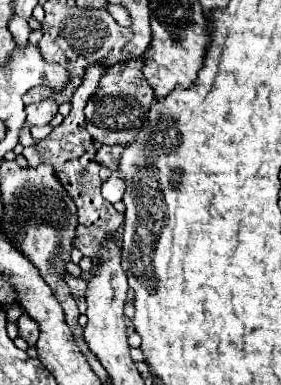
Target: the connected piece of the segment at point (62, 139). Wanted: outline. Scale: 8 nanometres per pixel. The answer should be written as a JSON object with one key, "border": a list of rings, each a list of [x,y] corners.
{"border":[[[94,65],[94,67],[86,69],[86,77],[84,77],[82,85],[76,89],[74,97],[70,99],[72,101],[70,115],[56,129],[52,129],[52,133],[44,141],[36,143],[34,147],[26,147],[22,151],[22,155],[26,157],[26,161],[32,167],[38,167],[42,163],[50,163],[54,167],[56,179],[62,183],[66,193],[70,197],[74,197],[72,201],[78,207],[78,225],[76,225],[76,235],[74,235],[74,247],[80,249],[86,257],[90,257],[94,263],[98,263],[98,249],[102,247],[102,241],[106,237],[114,235],[124,221],[124,215],[118,213],[112,207],[112,203],[104,201],[104,197],[100,195],[100,187],[102,187],[102,179],[98,177],[100,165],[96,165],[96,161],[94,161],[96,147],[94,147],[92,137],[86,131],[86,123],[84,123],[86,101],[94,93],[94,89],[98,87],[102,73],[104,73],[102,65]]]}

